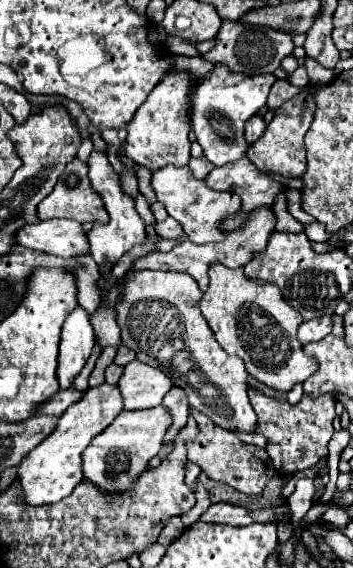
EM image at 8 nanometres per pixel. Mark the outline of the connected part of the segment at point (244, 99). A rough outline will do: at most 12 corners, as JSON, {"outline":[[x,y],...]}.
{"outline":[[216,65],[196,87],[192,127],[216,167],[250,147],[244,123],[266,105],[270,73]]}

